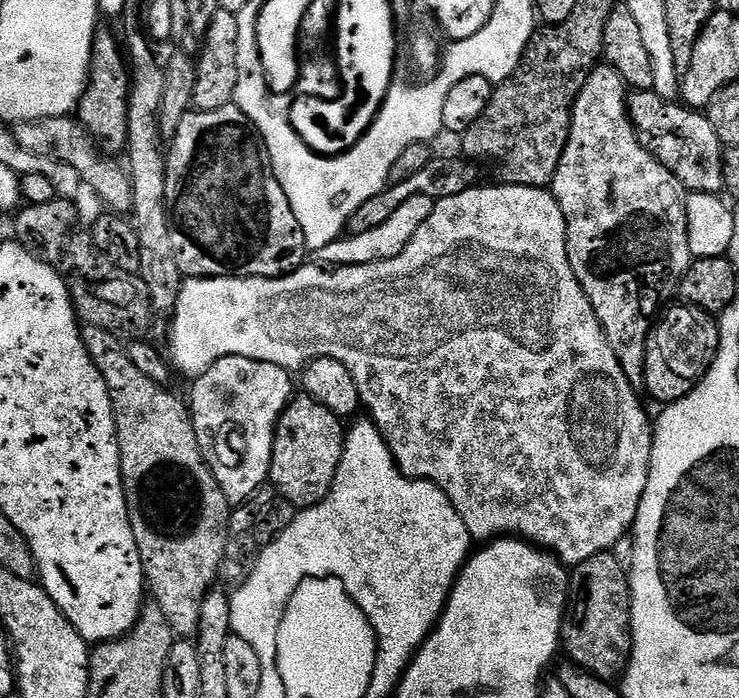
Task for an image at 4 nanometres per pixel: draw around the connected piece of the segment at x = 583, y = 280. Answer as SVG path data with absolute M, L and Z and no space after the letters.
M606 62L596 67L590 78L586 78L586 86L582 86L572 107L570 138L550 191L566 222L566 250L570 266L586 298L590 298L594 314L598 314L598 322L610 342L610 350L614 350L614 358L618 358L626 378L640 386L644 383L646 342L657 315L656 307L663 300L677 295L678 281L686 270L690 270L694 257L690 250L686 218L689 193L682 182L678 182L678 178L674 178L674 174L670 174L670 170L666 170L666 166L662 166L662 162L658 162L642 146L628 116L629 95L630 89L618 70Z

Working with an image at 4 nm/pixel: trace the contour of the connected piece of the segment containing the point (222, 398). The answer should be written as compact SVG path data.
M231 356L230 358L222 358L218 362L214 362L210 366L210 370L206 370L201 376L195 377L191 381L192 384L192 400L190 399L190 411L192 414L192 425L194 426L194 434L198 438L198 446L202 458L208 464L208 468L214 474L214 478L218 482L218 486L222 486L222 494L226 494L229 505L244 504L263 484L267 485L270 480L272 470L272 447L274 446L274 438L276 437L276 423L280 421L280 415L286 410L286 406L294 398L292 392L292 376L293 373L286 368L279 368L270 362L258 362L254 358L242 358L241 356Z

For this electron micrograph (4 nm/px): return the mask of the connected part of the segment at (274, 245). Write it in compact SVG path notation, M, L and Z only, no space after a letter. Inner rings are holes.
M235 103L222 106L218 110L189 110L178 122L178 130L170 137L170 147L167 149L168 169L166 170L166 210L168 211L168 229L170 238L174 242L174 250L178 258L178 270L181 277L195 278L198 276L286 276L289 272L295 272L305 263L304 252L306 245L302 226L298 226L298 218L294 218L294 210L290 210L290 202L278 182L278 178L272 169L272 163L268 161L268 153L261 143L259 132L248 121L246 114L237 108Z

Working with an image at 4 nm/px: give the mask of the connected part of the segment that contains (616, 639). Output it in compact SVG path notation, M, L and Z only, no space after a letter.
M611 551L594 554L594 558L586 558L586 562L575 565L571 569L568 582L568 606L564 614L564 625L560 628L562 648L569 652L571 663L585 668L599 680L609 682L623 677L632 659L632 585L629 573L620 565L620 560Z

